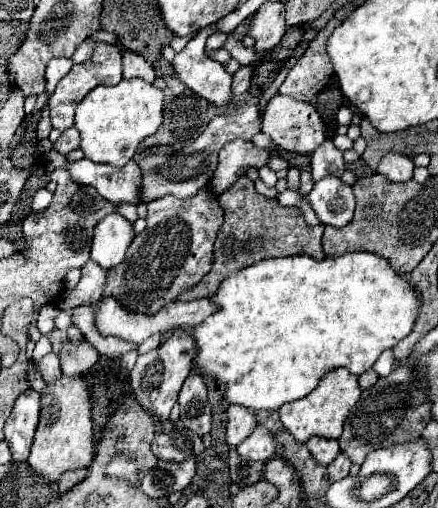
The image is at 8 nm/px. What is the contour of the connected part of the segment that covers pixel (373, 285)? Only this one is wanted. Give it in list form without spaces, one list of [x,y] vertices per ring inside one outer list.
[[[348,252],[344,256],[324,258],[320,262],[310,258],[310,256],[290,256],[290,258],[262,260],[258,264],[248,266],[246,270],[230,274],[222,282],[218,294],[214,294],[212,298],[216,300],[220,310],[216,314],[212,314],[210,318],[206,318],[200,326],[192,328],[192,334],[194,334],[196,344],[198,344],[196,366],[218,380],[226,402],[240,404],[240,406],[246,406],[250,410],[278,410],[282,404],[294,402],[294,400],[298,400],[302,396],[308,396],[318,386],[320,378],[324,378],[328,372],[332,372],[336,368],[348,368],[356,376],[364,374],[366,370],[370,370],[374,366],[374,362],[378,360],[378,356],[384,350],[396,346],[398,340],[402,340],[402,338],[406,338],[410,334],[410,330],[414,328],[414,322],[418,318],[418,308],[422,306],[422,296],[416,294],[414,286],[410,286],[408,276],[402,274],[402,272],[396,272],[390,266],[388,260],[384,260],[380,254],[372,254],[372,252]]]

